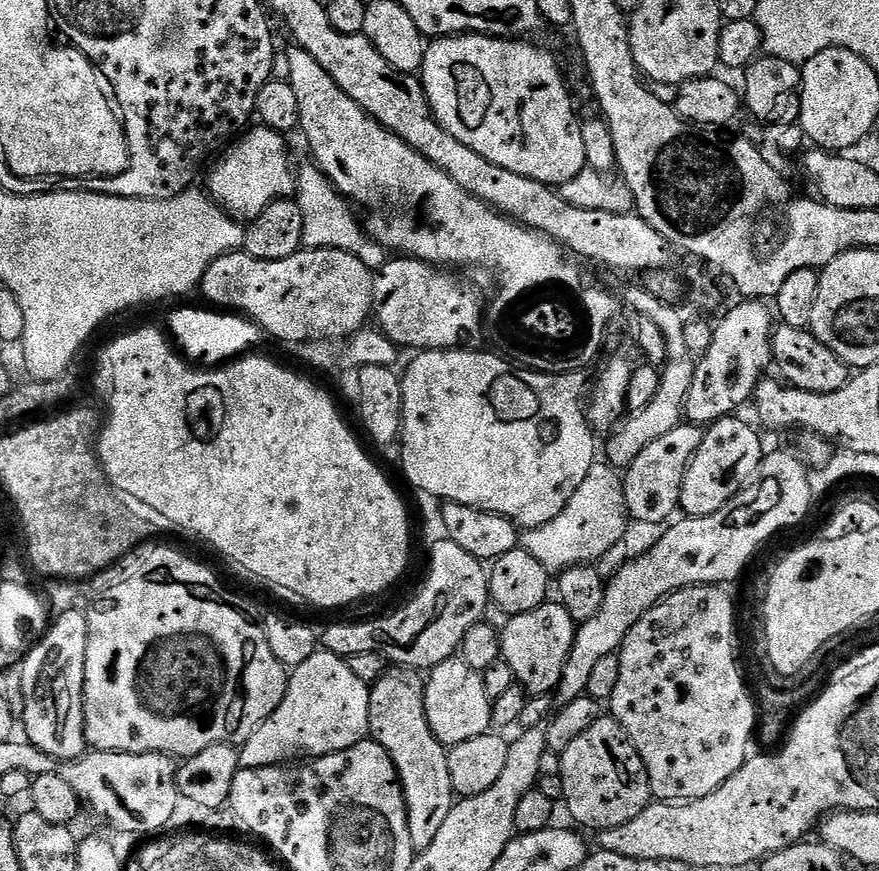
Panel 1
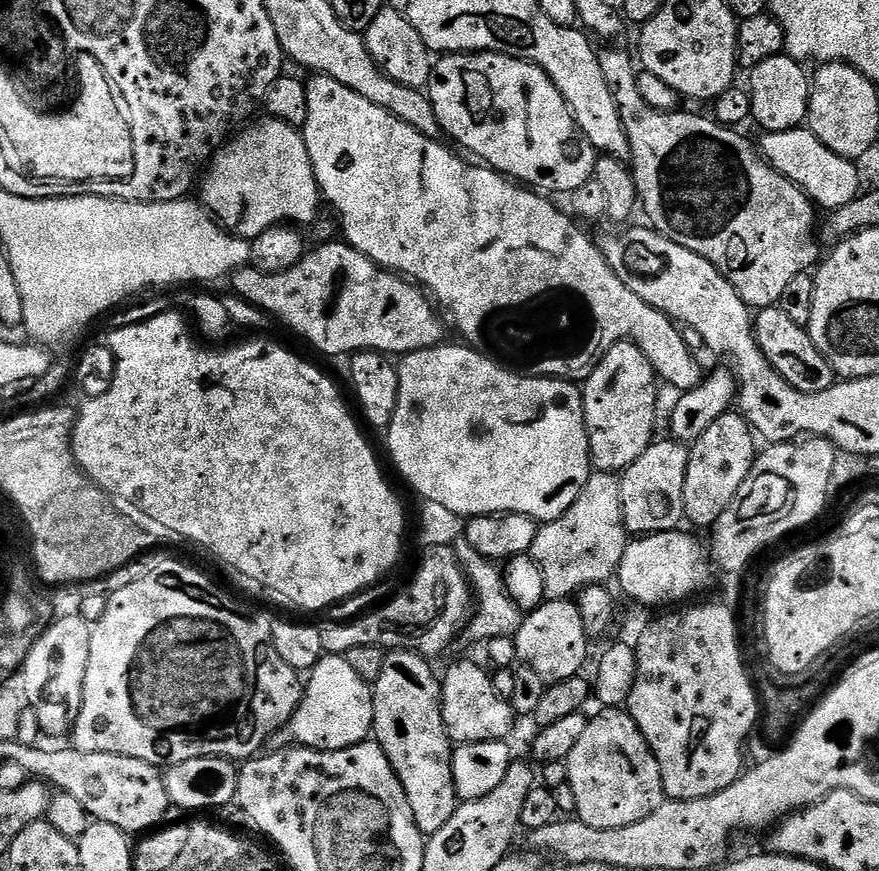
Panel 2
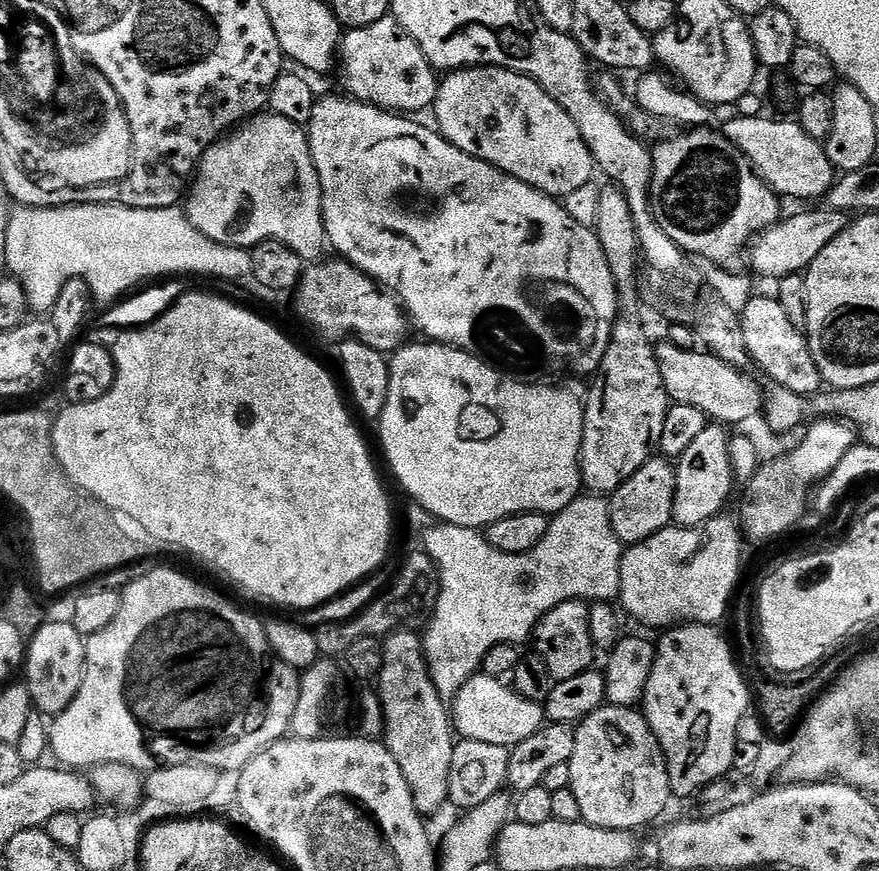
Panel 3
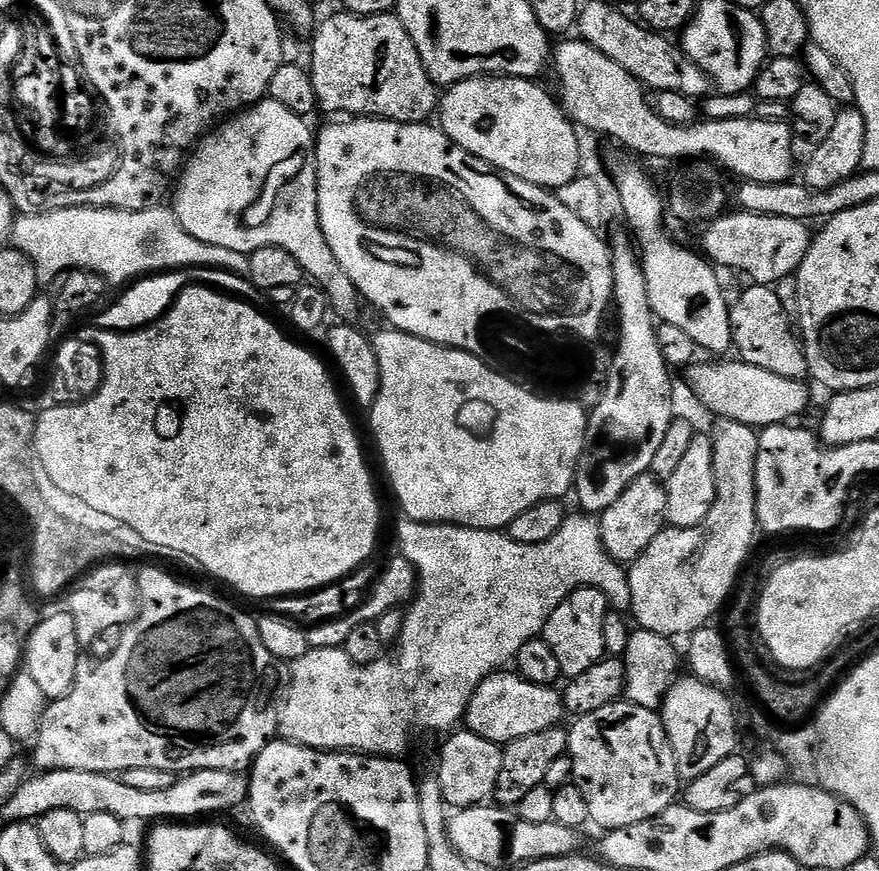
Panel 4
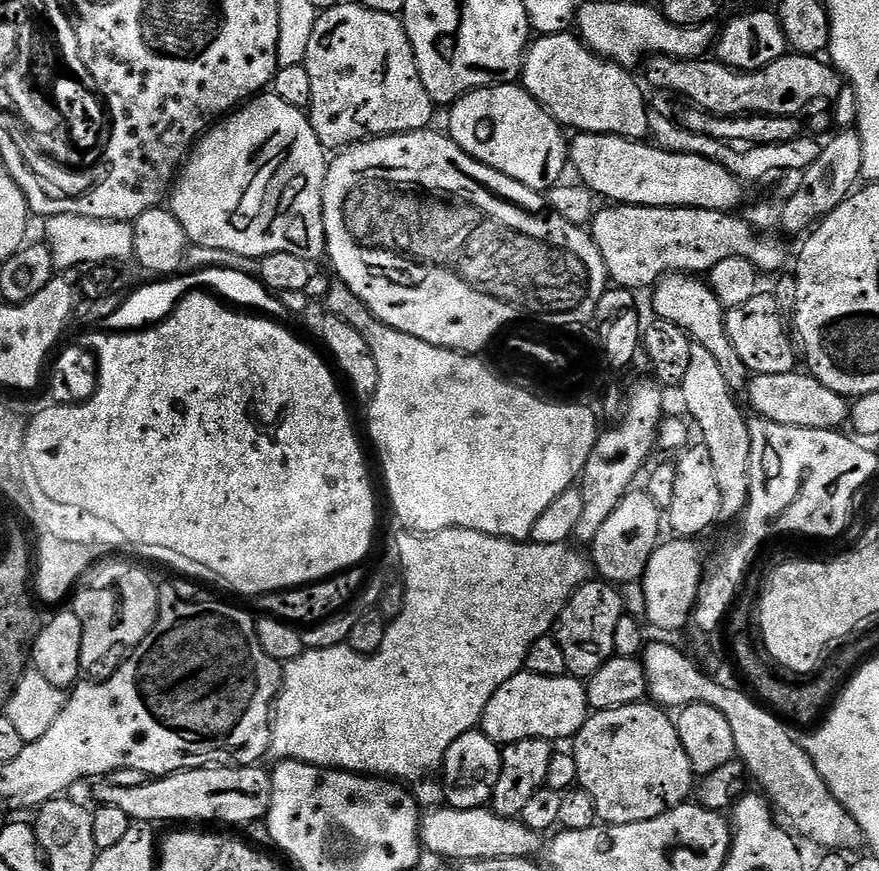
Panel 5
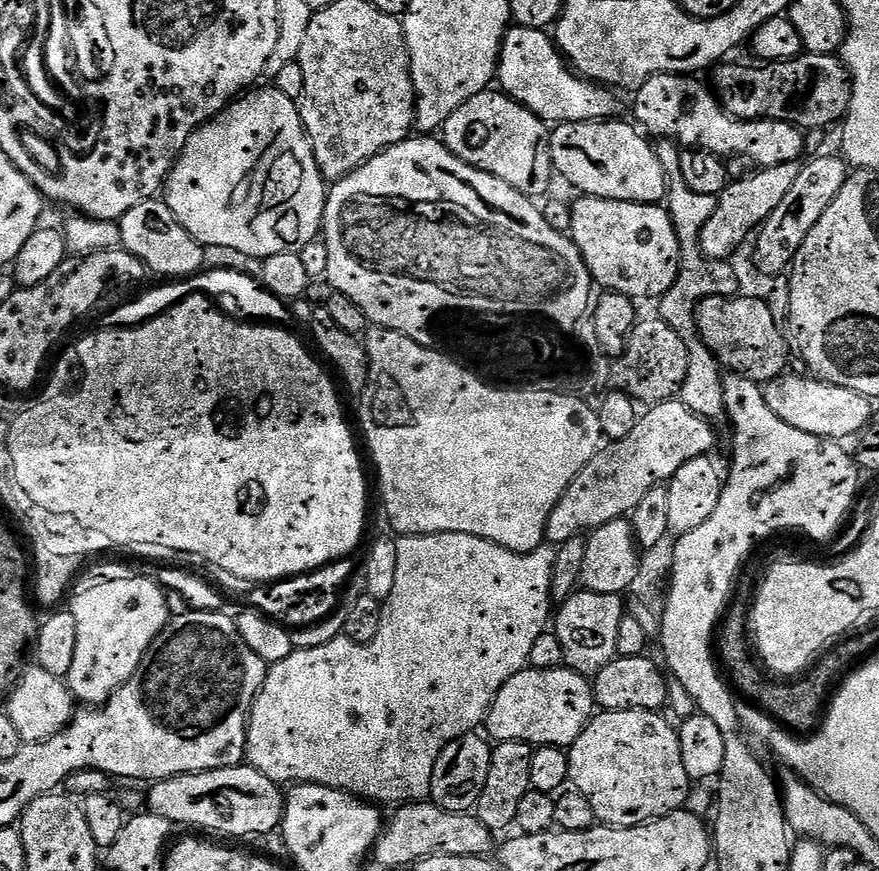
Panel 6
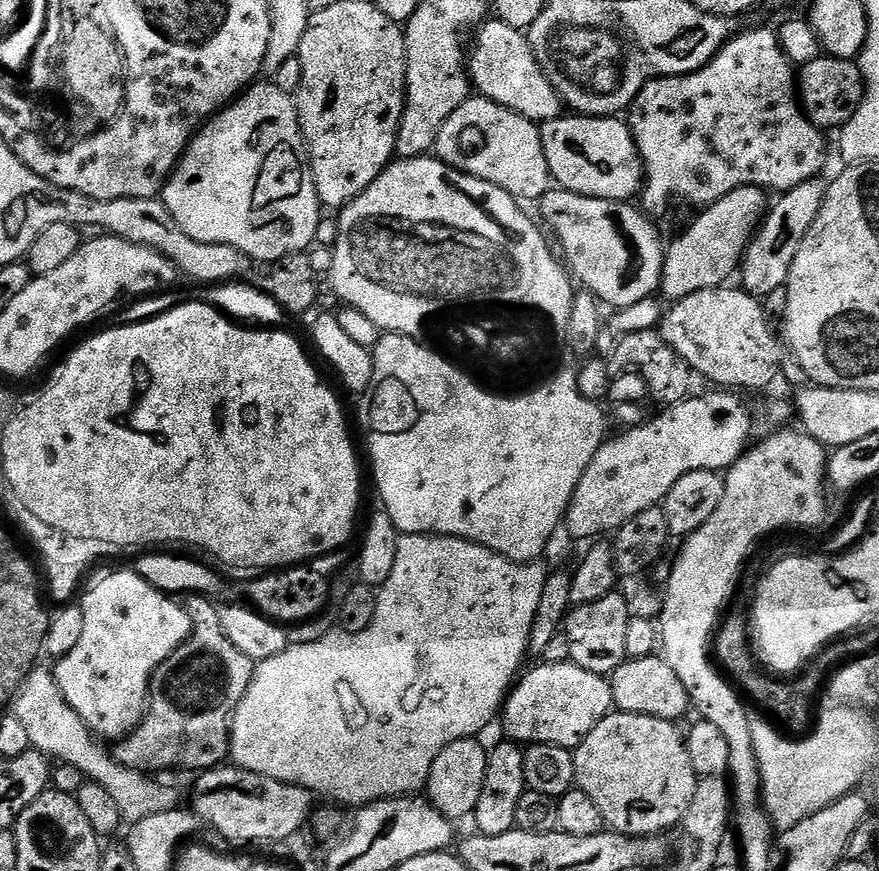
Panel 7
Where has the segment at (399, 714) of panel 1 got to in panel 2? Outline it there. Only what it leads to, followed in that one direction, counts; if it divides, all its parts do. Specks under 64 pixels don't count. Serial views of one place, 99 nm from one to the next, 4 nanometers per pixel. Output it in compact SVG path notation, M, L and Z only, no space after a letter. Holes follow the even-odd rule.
M397 648L389 651L385 655L382 662L382 672L378 674L378 678L371 685L372 701L374 702L374 722L372 723L372 736L375 739L377 746L379 746L386 758L390 762L390 766L394 770L394 774L398 778L398 782L402 782L402 790L406 794L406 802L410 802L410 814L414 814L414 826L418 826L418 830L425 836L425 838L438 834L438 830L442 830L442 826L446 826L446 822L450 822L450 818L454 818L458 807L458 797L454 790L454 774L452 773L452 753L454 745L452 739L448 737L448 732L444 728L442 722L442 706L440 705L440 685L441 681L438 676L432 673L432 668L427 659L419 656L417 652L408 652L405 648Z

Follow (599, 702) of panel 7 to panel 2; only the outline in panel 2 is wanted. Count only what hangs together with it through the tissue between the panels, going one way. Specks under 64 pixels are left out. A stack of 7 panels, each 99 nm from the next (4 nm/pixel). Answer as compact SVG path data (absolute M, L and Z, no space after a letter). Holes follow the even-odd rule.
M460 660L449 666L448 673L442 676L440 705L442 722L453 745L509 739L514 721L512 705L498 696L489 670L479 668L472 660Z

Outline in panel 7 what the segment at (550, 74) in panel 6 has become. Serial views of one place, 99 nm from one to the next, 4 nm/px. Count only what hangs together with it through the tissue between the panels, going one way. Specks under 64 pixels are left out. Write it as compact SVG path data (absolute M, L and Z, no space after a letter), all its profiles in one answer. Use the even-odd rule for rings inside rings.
M492 18L479 25L475 36L476 49L473 52L471 49L467 65L471 83L479 95L486 100L498 102L533 122L560 119L560 95L550 86L546 74L542 74L527 35L521 29L511 28L506 26L506 22Z

